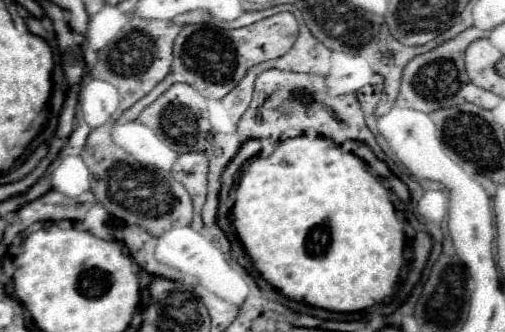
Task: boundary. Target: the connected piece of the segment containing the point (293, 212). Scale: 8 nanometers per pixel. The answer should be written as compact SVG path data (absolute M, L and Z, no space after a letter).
M300 135L300 137L294 137L294 139L282 141L270 157L254 157L248 165L248 173L242 173L242 177L240 177L240 185L238 185L238 191L236 191L236 203L232 207L232 215L234 215L234 227L238 231L238 237L244 245L244 249L248 251L248 255L252 257L254 267L262 273L262 277L272 287L282 291L286 297L296 299L296 301L304 301L304 303L320 307L320 309L338 311L338 313L356 313L356 311L370 309L376 303L382 303L386 297L390 297L394 293L394 285L398 283L400 271L406 265L406 259L404 259L404 229L402 229L402 221L396 217L396 211L394 211L394 205L390 201L388 189L378 181L376 175L372 175L372 171L368 169L368 165L360 157L356 157L354 153L342 151L340 147L332 145L332 141L328 141L324 137Z

